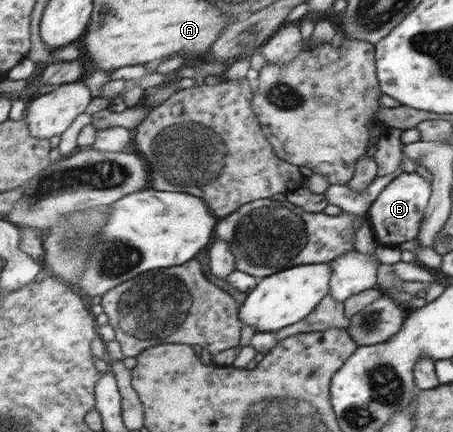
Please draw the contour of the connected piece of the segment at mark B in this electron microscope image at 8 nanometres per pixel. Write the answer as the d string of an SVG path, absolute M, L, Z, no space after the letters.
M403 172L396 177L374 201L367 213L379 245L392 245L417 240L432 196L432 181L416 172Z

